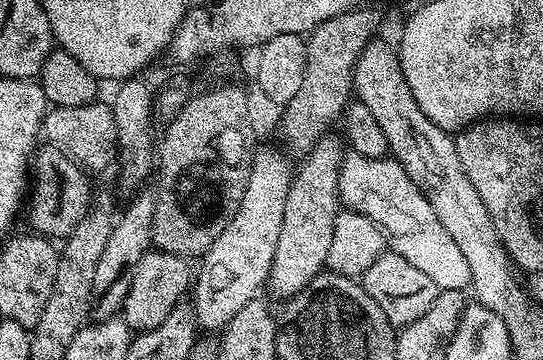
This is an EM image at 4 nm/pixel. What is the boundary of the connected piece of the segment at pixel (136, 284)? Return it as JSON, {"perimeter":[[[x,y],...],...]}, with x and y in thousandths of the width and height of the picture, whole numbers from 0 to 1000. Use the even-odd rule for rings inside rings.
{"perimeter":[[[274,694],[262,728],[254,728],[225,858],[225,886],[245,925],[274,922],[298,906],[317,864],[333,853],[337,833],[331,831],[348,819],[357,789],[357,756],[346,747],[346,733],[337,711],[293,694]]]}

